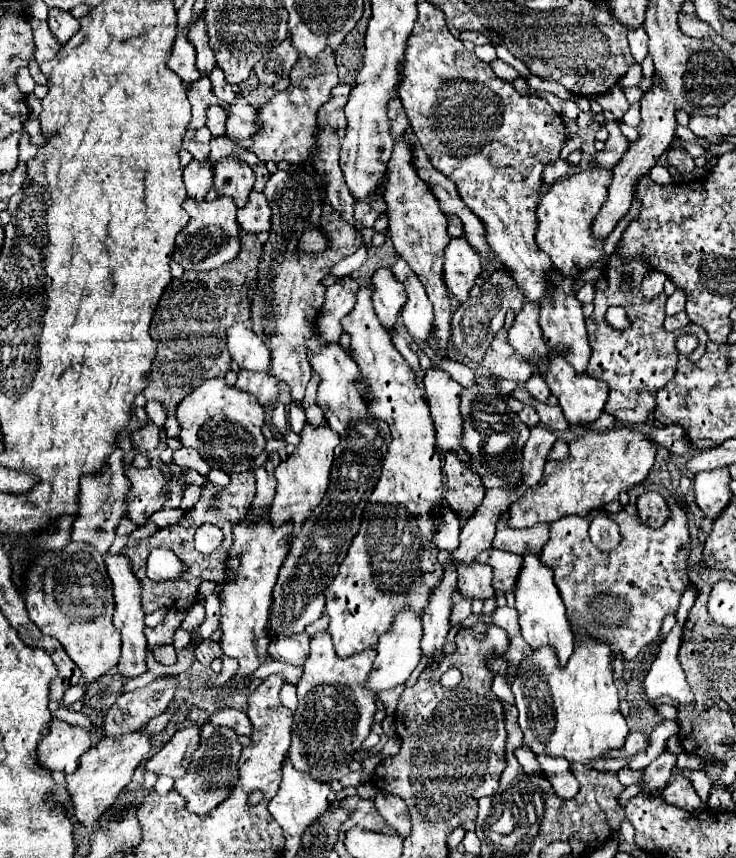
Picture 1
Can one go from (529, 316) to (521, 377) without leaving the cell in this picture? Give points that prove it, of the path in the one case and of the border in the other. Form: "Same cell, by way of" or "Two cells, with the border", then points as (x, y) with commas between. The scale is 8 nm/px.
Two cells, with the border (512, 318), (512, 326), (508, 331), (507, 340), (514, 348), (514, 351), (532, 365), (534, 373)

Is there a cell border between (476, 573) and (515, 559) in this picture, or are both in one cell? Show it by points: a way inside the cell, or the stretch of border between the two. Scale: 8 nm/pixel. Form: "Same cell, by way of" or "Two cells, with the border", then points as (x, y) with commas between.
Two cells, with the border (476, 561), (478, 561), (478, 563), (481, 564), (488, 564), (492, 568), (492, 585), (496, 593)

